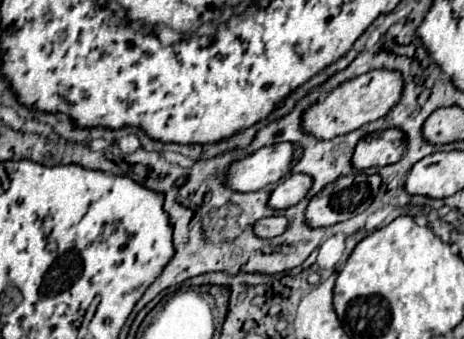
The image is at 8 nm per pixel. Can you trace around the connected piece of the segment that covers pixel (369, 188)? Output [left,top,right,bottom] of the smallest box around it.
[306,172,380,228]

